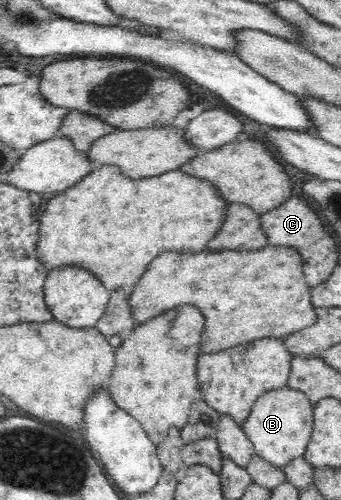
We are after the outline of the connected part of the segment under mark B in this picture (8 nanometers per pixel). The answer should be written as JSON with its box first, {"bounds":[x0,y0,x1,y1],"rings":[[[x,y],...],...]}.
{"bounds":[242,386,314,467],"rings":[[[287,386],[273,389],[255,401],[242,429],[253,443],[257,455],[275,466],[284,467],[294,458],[303,456],[306,451],[314,426],[313,408],[303,391]]]}

